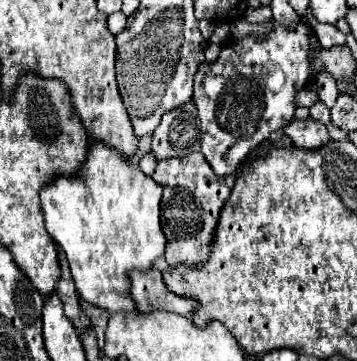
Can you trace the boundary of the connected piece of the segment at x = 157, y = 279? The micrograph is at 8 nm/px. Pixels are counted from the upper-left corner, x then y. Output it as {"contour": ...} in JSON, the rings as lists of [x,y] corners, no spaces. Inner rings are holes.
{"contour":[[[157,269],[145,273],[131,271],[131,295],[137,303],[137,309],[145,315],[151,311],[173,311],[191,319],[191,313],[195,313],[197,307],[197,301],[171,293]]]}

